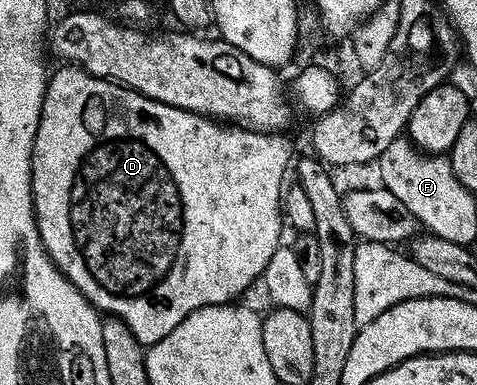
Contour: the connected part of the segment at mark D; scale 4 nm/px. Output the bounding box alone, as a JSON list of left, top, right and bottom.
[32,65,292,348]

